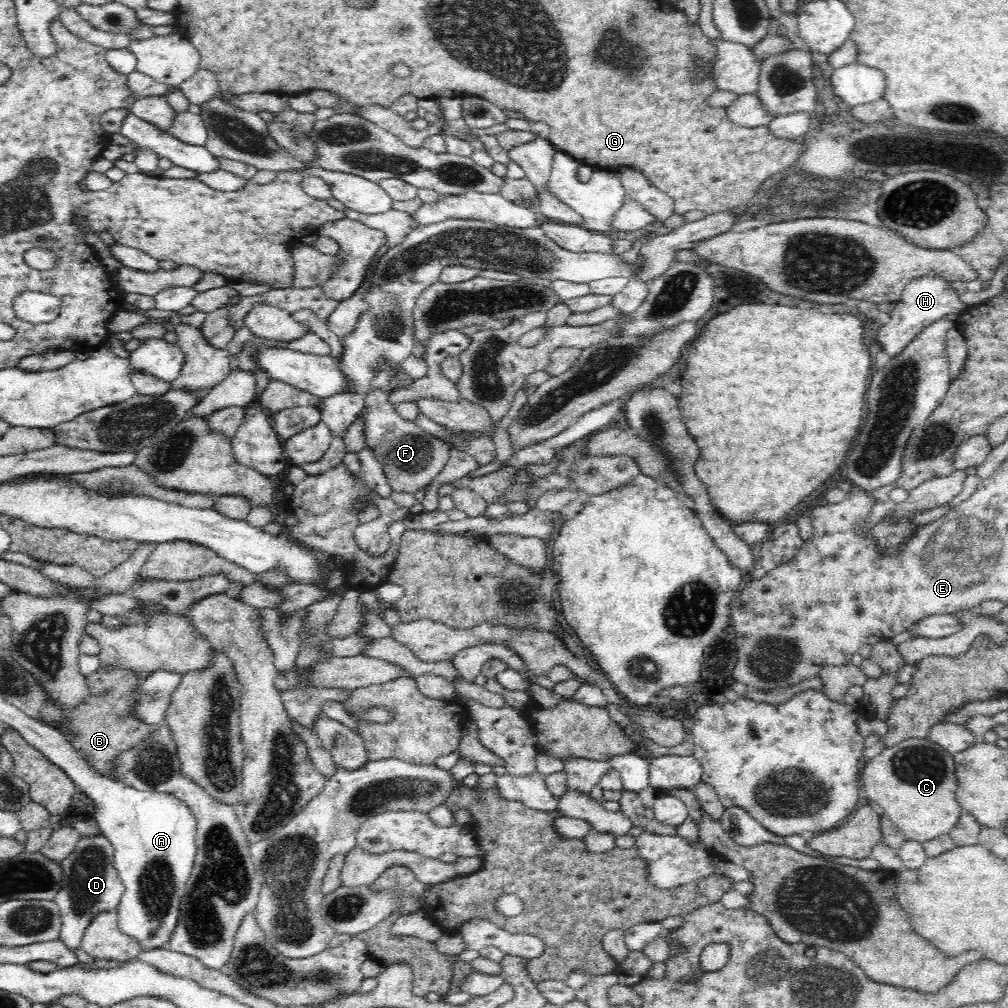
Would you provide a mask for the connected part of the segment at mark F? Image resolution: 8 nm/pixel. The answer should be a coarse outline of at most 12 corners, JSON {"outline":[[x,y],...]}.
{"outline":[[388,393],[365,402],[367,448],[393,491],[415,494],[449,444],[402,418]]}

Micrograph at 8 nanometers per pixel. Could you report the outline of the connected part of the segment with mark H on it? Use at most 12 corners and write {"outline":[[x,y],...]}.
{"outline":[[942,277],[916,278],[881,324],[890,359],[967,306]]}

